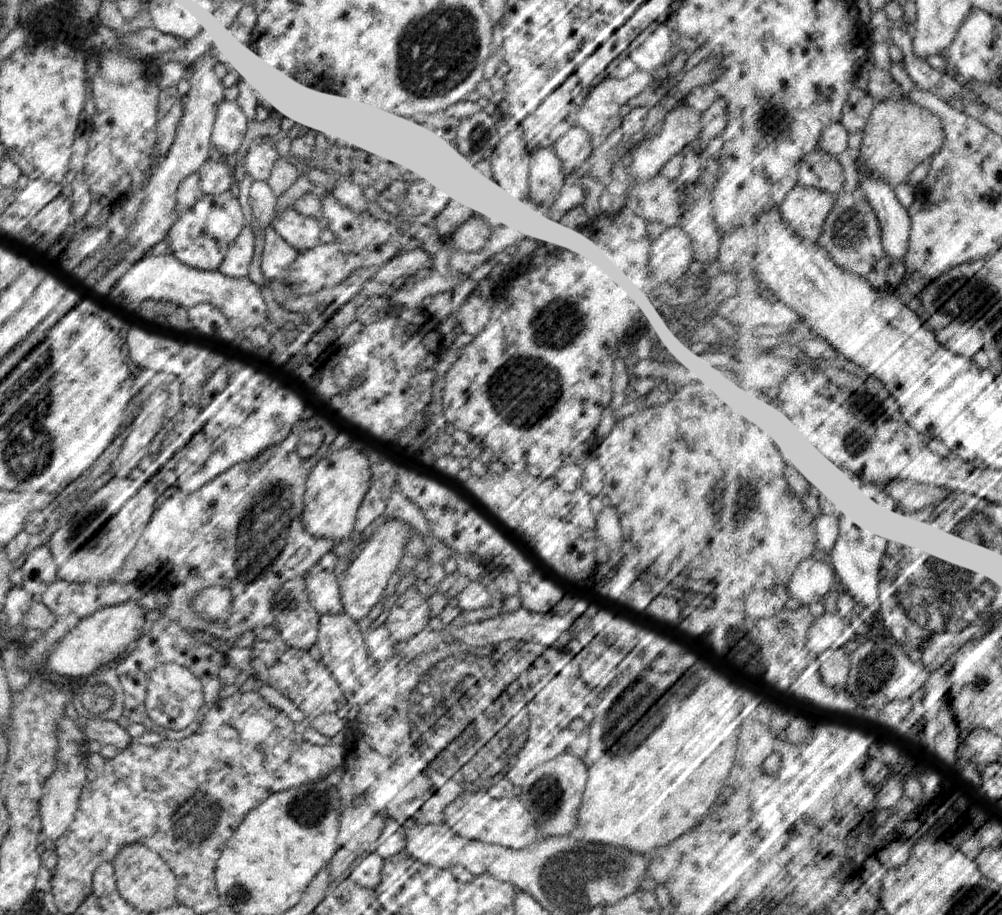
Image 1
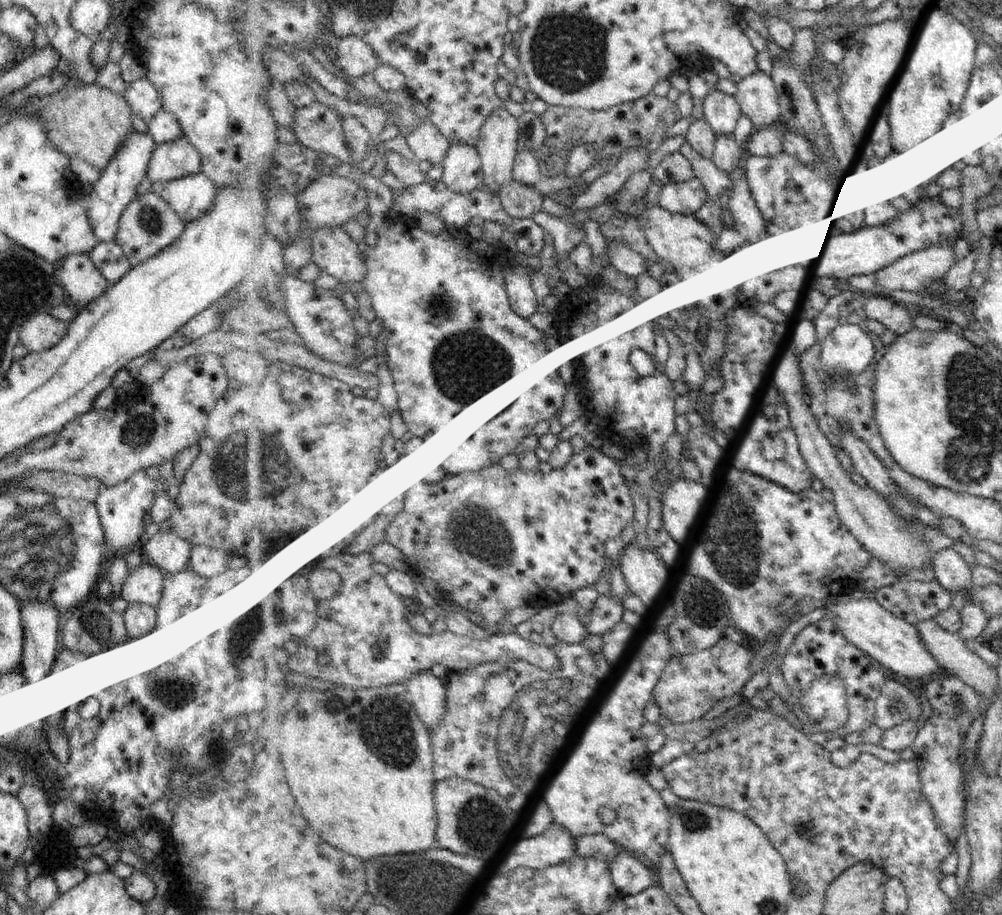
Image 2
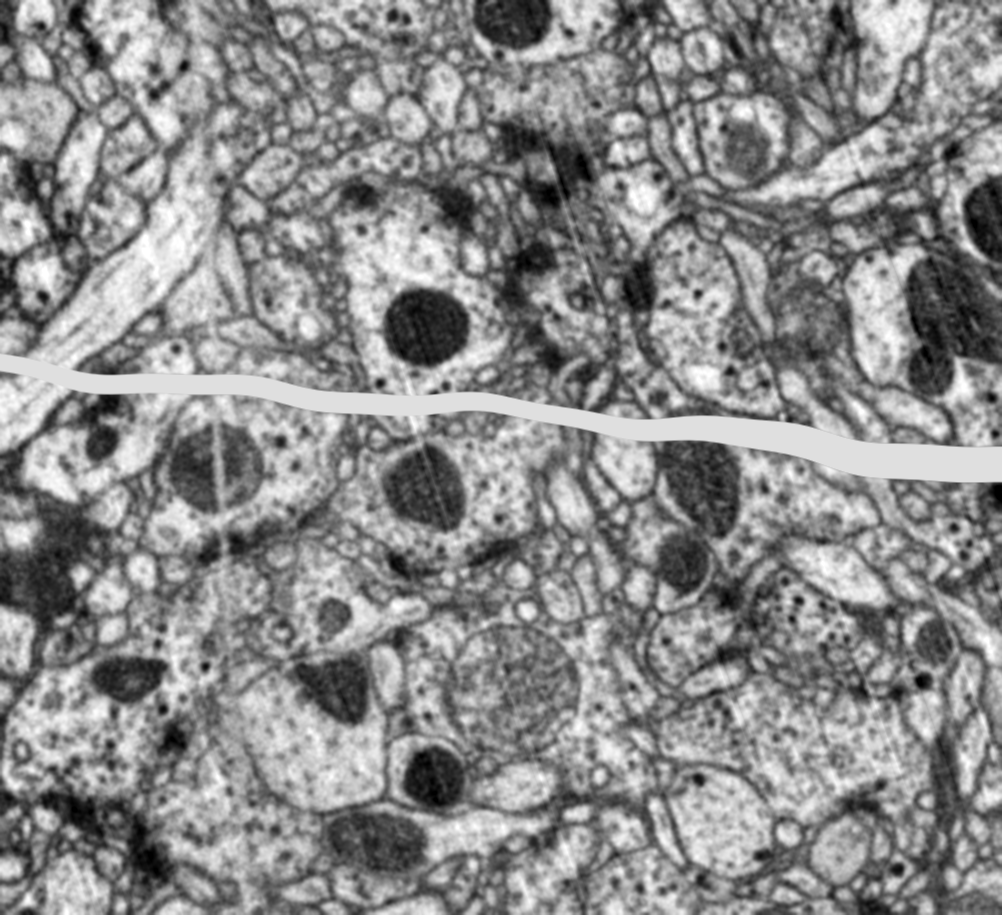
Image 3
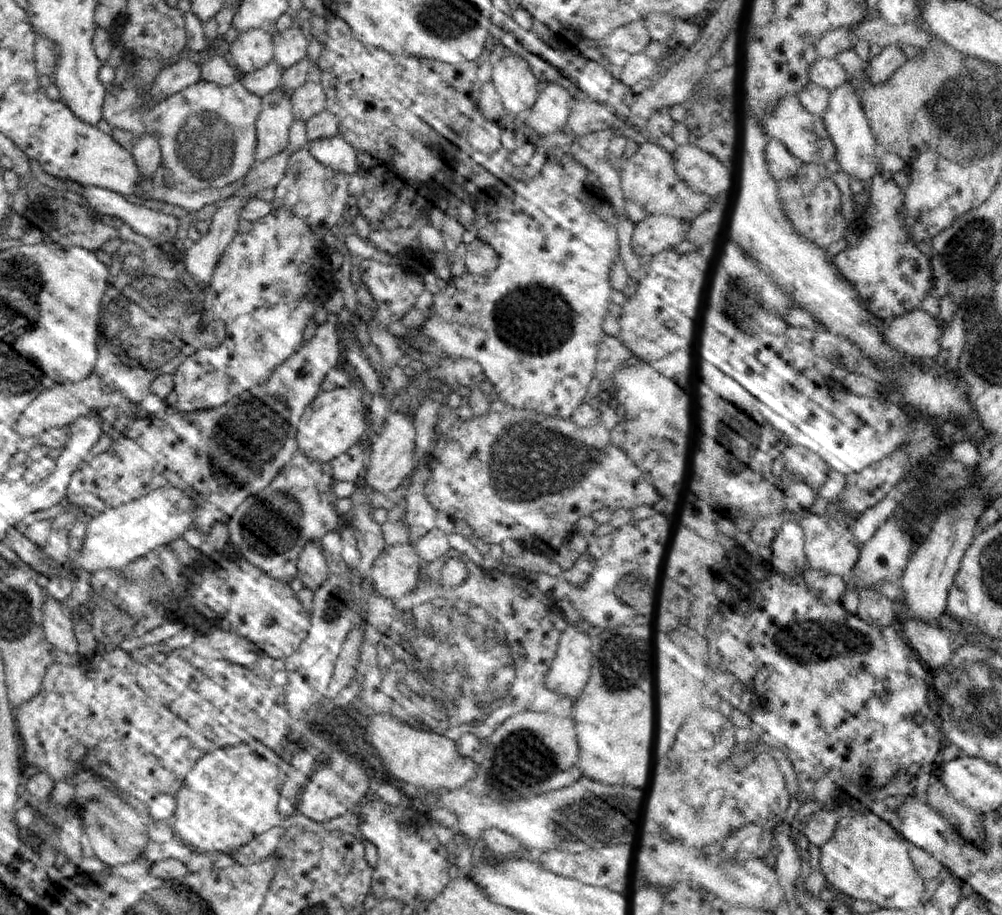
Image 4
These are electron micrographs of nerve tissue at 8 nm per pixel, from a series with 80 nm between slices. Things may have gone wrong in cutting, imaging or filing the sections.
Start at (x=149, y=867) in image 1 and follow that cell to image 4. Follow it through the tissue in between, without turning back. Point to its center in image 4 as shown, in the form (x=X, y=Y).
(x=113, y=830)

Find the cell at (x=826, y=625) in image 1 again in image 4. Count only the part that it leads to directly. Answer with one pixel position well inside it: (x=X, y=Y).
(x=829, y=547)

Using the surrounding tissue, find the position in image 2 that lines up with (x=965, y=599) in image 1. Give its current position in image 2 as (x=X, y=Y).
(x=15, y=563)

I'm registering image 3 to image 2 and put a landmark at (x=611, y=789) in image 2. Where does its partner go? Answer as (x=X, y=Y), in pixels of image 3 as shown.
(x=601, y=752)

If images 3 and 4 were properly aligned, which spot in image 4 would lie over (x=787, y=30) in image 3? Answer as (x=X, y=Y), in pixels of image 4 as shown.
(x=167, y=23)

